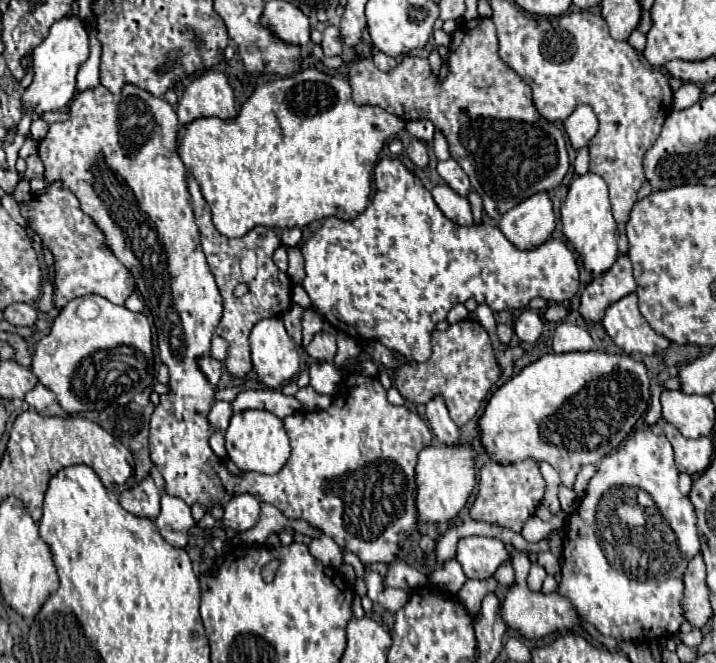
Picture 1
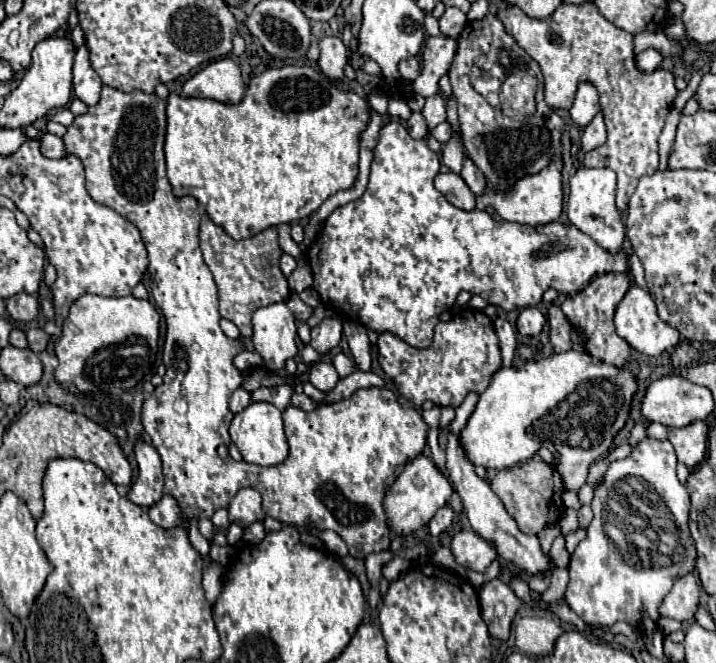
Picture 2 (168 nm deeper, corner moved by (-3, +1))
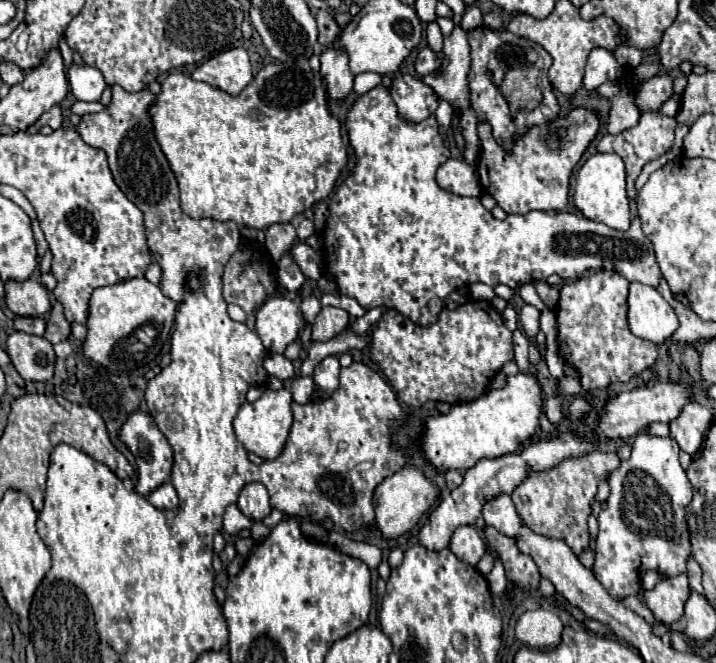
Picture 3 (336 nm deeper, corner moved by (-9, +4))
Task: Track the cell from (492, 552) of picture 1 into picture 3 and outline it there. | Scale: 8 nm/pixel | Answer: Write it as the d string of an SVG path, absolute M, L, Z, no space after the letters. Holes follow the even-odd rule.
M460 526L452 535L449 549L456 558L476 566L478 560L486 554L486 544L482 534L474 526Z

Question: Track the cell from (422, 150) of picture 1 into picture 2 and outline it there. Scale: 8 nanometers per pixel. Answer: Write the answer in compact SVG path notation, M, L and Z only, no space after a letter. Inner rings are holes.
M412 113L412 117L408 119L406 125L408 125L408 131L410 131L412 139L428 137L428 127L426 127L426 121L424 121L422 113Z

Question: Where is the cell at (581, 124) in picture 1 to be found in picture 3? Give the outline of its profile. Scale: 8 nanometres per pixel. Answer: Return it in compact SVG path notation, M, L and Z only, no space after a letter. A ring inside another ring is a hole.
M592 48L588 54L586 74L584 74L584 88L594 92L600 84L608 80L618 80L622 74L622 66L614 58L614 54L606 48Z

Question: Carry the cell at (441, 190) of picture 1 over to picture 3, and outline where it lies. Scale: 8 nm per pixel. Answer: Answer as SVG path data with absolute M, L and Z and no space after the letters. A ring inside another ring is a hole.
M450 158L438 168L436 180L442 190L458 196L480 196L482 192L476 168L458 158Z

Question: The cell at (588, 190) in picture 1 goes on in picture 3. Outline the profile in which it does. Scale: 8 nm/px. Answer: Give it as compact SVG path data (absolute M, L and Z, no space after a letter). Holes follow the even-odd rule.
M596 152L590 156L576 174L574 206L590 220L604 222L616 230L630 228L630 200L626 196L626 172L624 162L614 152Z

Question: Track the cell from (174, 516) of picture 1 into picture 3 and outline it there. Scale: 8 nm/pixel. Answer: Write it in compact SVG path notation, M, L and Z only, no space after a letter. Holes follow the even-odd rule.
M164 482L160 488L156 488L150 496L148 502L160 510L172 510L178 506L178 496L172 486L172 482Z

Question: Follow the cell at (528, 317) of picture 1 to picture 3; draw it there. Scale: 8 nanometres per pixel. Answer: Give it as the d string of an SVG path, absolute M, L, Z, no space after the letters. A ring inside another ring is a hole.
M524 304L524 308L520 310L520 324L522 324L522 330L526 332L526 336L534 338L540 330L540 310L530 304Z

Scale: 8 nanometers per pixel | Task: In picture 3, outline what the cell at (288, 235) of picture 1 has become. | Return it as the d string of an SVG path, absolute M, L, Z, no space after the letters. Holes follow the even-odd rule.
M302 218L296 222L296 234L300 240L306 240L308 236L314 234L314 222L308 220L308 218Z

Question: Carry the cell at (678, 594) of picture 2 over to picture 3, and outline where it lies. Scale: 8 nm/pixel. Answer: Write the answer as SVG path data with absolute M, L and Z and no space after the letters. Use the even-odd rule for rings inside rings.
M678 574L658 582L652 590L640 590L638 598L644 606L648 606L654 618L662 624L674 624L684 614L684 600L688 598L690 586L688 576Z

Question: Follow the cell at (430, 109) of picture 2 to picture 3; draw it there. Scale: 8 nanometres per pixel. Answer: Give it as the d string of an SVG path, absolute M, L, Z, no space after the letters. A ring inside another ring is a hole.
M382 84L372 88L372 92L362 94L350 106L346 114L346 130L356 154L356 166L330 200L322 250L326 272L336 280L340 294L356 298L366 310L388 306L416 324L428 326L438 320L446 296L462 284L484 282L490 286L508 284L510 288L518 288L528 282L546 280L550 274L574 280L588 270L602 268L618 272L630 282L642 282L648 286L658 286L662 280L652 242L644 236L638 218L632 220L632 226L626 232L566 212L528 212L526 216L510 214L506 220L496 220L478 198L462 198L444 192L436 184L436 170L450 158L450 150L438 134L436 118L430 116L418 124L400 120L390 90Z

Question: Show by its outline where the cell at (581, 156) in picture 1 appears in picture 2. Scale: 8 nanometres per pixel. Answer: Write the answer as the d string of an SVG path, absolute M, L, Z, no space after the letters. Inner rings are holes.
M598 113L582 133L582 151L588 153L588 151L600 147L604 141L606 141L606 127L604 127L602 115Z

